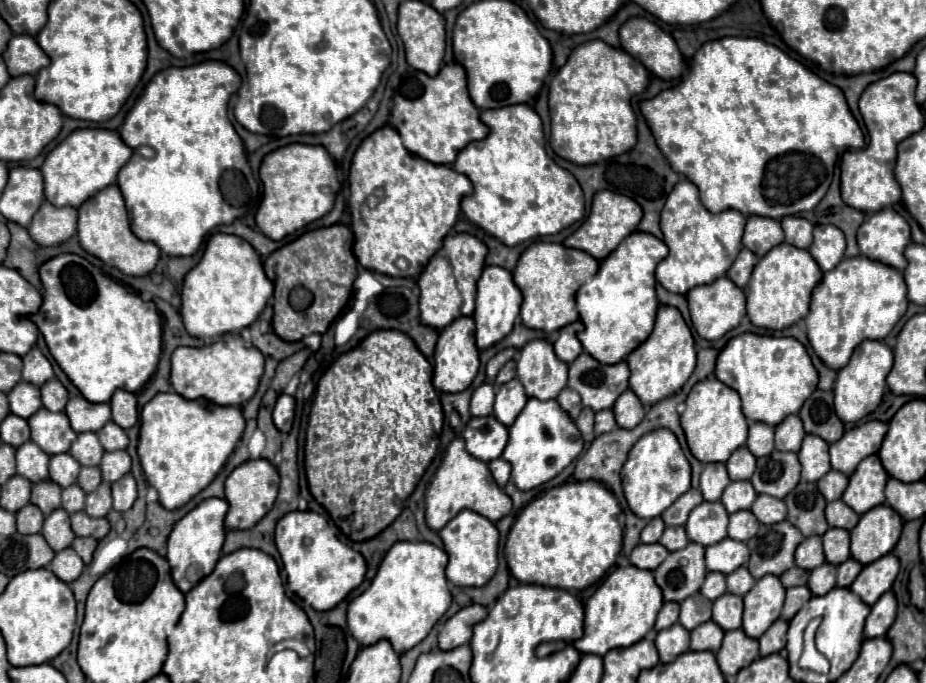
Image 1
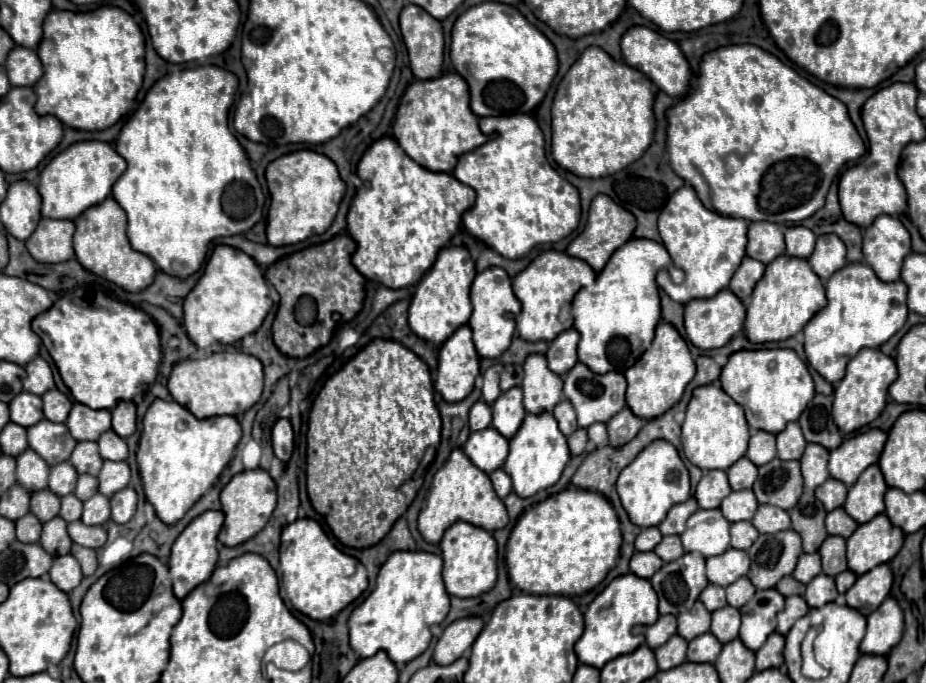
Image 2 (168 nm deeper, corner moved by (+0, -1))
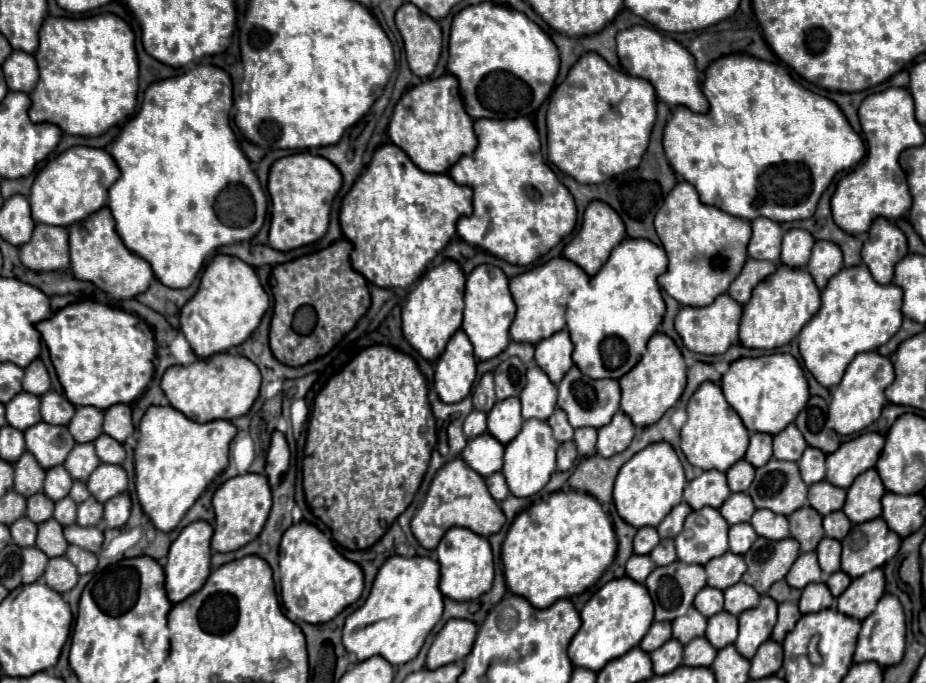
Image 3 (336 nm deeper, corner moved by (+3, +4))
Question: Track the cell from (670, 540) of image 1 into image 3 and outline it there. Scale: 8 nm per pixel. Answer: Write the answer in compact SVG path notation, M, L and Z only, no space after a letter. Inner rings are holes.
M666 538L660 540L660 544L650 552L650 558L656 566L668 566L676 560L676 550L674 550L674 540Z

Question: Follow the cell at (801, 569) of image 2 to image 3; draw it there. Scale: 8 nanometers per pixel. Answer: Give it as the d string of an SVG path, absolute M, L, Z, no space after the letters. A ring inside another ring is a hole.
M816 552L800 554L798 560L794 562L794 566L790 568L786 582L788 582L788 586L798 588L798 590L802 590L804 586L808 586L812 582L822 582L822 572L820 572L820 566L818 566Z

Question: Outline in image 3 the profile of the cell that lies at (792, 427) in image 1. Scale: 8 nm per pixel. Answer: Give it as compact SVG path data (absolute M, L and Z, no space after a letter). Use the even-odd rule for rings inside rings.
M790 424L786 430L774 436L774 458L776 460L790 460L798 462L802 452L806 450L806 440L796 428L796 424Z

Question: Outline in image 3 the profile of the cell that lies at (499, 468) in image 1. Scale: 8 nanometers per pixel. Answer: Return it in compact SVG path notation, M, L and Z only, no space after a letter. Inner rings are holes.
M500 472L488 476L488 478L486 478L486 486L488 486L488 490L490 490L490 494L492 494L492 498L494 498L496 502L506 500L508 494L510 494L508 484L506 484L506 480L504 480L504 476L502 476Z

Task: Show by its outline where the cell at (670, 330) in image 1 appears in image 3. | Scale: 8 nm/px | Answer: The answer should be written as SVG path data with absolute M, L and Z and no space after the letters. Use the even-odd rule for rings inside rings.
M654 334L648 342L648 350L642 356L642 360L620 380L622 390L620 410L632 420L634 426L638 428L652 426L656 420L664 416L668 408L672 408L680 400L684 388L686 388L686 364L680 350L666 334Z

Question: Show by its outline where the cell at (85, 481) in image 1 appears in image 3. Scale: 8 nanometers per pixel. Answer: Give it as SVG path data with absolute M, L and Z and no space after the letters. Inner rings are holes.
M76 480L76 482L72 484L70 496L72 496L72 500L76 500L76 504L82 504L84 500L90 498L90 492L88 492L88 488L86 488L84 482L78 482L78 480Z

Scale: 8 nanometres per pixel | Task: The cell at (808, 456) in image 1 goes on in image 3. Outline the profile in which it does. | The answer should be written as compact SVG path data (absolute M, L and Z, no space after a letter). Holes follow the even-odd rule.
M806 448L806 450L804 450L802 458L798 460L798 466L800 466L802 480L804 480L808 486L824 480L824 474L826 474L824 460L826 460L826 454L824 454L822 450L818 450L818 448Z

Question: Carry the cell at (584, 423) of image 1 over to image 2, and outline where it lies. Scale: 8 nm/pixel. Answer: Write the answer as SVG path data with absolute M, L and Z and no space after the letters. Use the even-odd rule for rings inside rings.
M577 429L577 431L569 437L569 449L571 449L571 455L583 453L585 447L587 447L587 429Z

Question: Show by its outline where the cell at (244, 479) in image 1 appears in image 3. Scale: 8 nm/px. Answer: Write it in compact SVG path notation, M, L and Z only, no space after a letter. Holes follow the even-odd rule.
M244 474L244 476L230 478L216 490L212 498L212 506L214 506L216 518L214 518L214 536L212 536L210 546L212 550L222 552L222 554L234 552L246 546L248 542L252 542L254 538L258 538L258 534L262 532L270 506L272 506L270 484L260 474Z

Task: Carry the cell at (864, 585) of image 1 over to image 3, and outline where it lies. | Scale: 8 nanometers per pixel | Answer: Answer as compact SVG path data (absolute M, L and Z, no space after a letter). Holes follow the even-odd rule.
M880 568L854 578L852 584L838 596L838 612L864 620L876 608L880 596L884 596L884 574Z

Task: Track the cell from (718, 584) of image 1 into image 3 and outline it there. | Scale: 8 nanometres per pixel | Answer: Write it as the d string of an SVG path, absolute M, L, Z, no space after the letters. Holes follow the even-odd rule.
M706 586L706 588L702 588L702 590L698 592L698 596L696 596L696 600L694 600L694 608L696 608L702 616L710 618L710 616L714 616L714 614L718 614L718 612L724 610L724 596L722 596L722 592L720 592L718 588Z

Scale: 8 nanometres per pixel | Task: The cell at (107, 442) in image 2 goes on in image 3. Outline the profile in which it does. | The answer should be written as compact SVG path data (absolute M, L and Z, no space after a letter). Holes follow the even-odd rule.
M102 434L94 440L94 448L96 448L96 454L98 458L104 462L104 464L122 464L124 462L124 448L120 442L112 440L110 436Z

